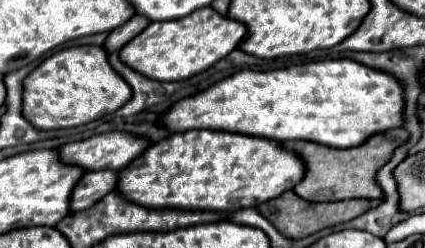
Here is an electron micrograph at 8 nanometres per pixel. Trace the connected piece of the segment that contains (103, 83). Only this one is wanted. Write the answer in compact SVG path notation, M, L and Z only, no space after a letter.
M67 47L47 57L25 77L21 113L39 131L69 129L113 113L129 99L131 87L109 67L103 47Z

